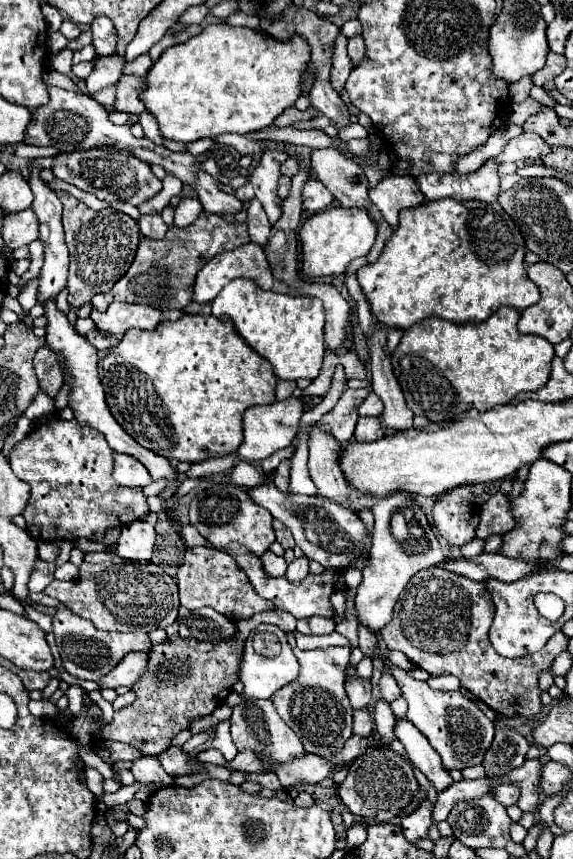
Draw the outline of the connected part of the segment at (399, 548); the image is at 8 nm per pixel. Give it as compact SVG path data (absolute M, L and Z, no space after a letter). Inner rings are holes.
M390 495L380 499L374 507L372 513L376 517L376 525L374 525L374 537L372 537L372 547L370 547L370 555L368 561L362 569L362 583L358 585L358 593L356 593L356 613L360 623L364 623L374 635L380 633L380 629L384 625L388 625L392 621L392 613L394 613L394 605L402 593L402 589L408 585L408 581L422 569L432 567L432 565L440 565L446 561L440 543L436 539L436 535L432 533L426 515L422 513L422 509L412 503L412 499L408 495ZM396 511L402 511L408 523L408 539L406 541L396 541L390 533L390 519Z

